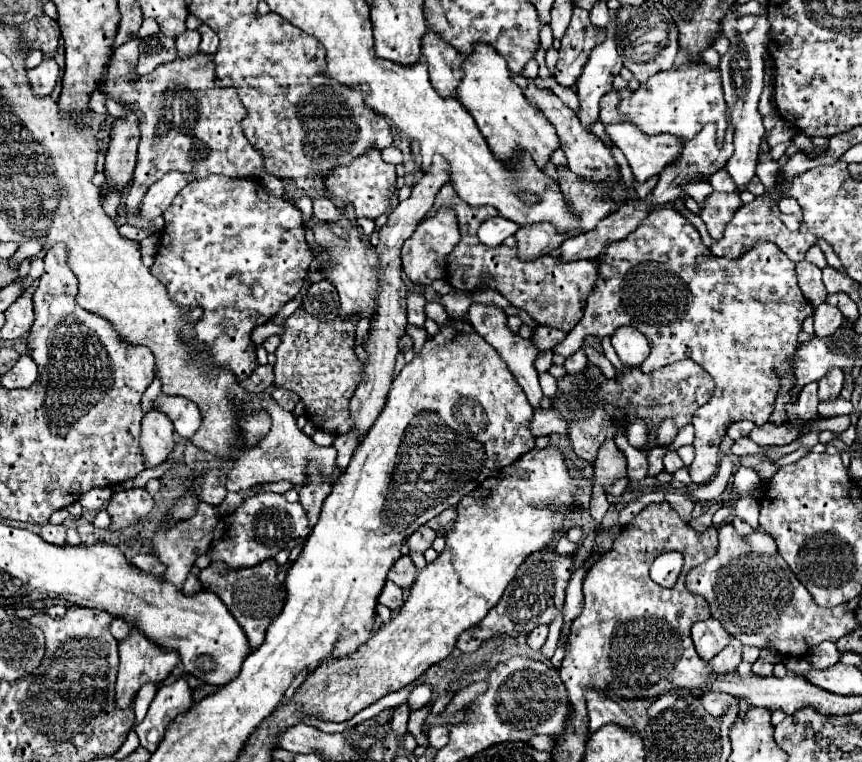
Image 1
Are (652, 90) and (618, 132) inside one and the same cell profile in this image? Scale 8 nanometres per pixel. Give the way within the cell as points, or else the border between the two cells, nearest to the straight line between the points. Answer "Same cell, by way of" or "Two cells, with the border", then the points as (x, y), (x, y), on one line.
Two cells, with the border (625, 119), (628, 122), (634, 123), (634, 126), (637, 126), (642, 132), (644, 132), (644, 134), (671, 134), (683, 141)

